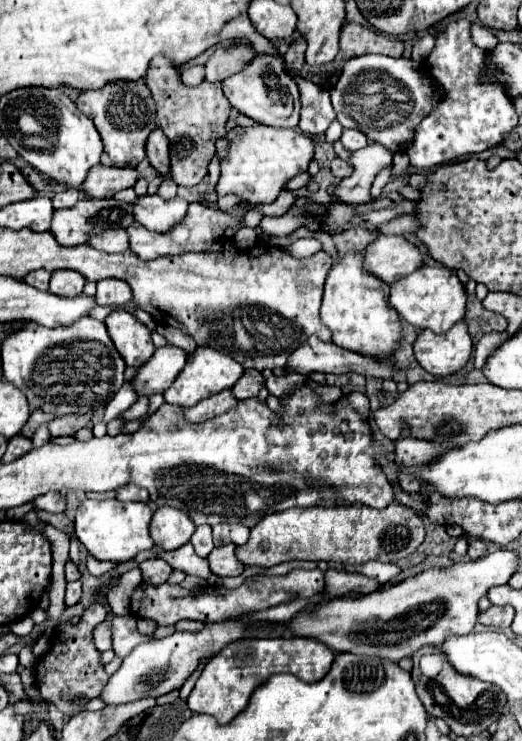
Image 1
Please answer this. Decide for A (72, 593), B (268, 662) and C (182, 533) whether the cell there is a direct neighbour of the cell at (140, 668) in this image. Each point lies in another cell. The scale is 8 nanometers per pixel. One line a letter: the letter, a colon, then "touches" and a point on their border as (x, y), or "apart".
A: apart
B: touches (226, 645)
C: apart

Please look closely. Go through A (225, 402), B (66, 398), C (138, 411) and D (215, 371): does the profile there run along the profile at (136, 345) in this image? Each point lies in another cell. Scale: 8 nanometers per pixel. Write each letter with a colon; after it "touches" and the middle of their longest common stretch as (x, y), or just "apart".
A: apart
B: touches (114, 344)
C: apart
D: apart

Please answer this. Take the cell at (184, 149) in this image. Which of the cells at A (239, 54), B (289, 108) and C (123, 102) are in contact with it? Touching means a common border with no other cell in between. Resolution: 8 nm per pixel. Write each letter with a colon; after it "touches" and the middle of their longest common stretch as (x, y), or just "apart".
A: touches (212, 82)
B: touches (226, 97)
C: touches (153, 100)

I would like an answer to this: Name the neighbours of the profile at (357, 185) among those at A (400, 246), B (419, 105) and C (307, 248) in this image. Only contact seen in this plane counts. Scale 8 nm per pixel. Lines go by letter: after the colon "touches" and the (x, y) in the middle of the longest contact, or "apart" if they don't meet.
A: apart
B: touches (383, 145)
C: apart

